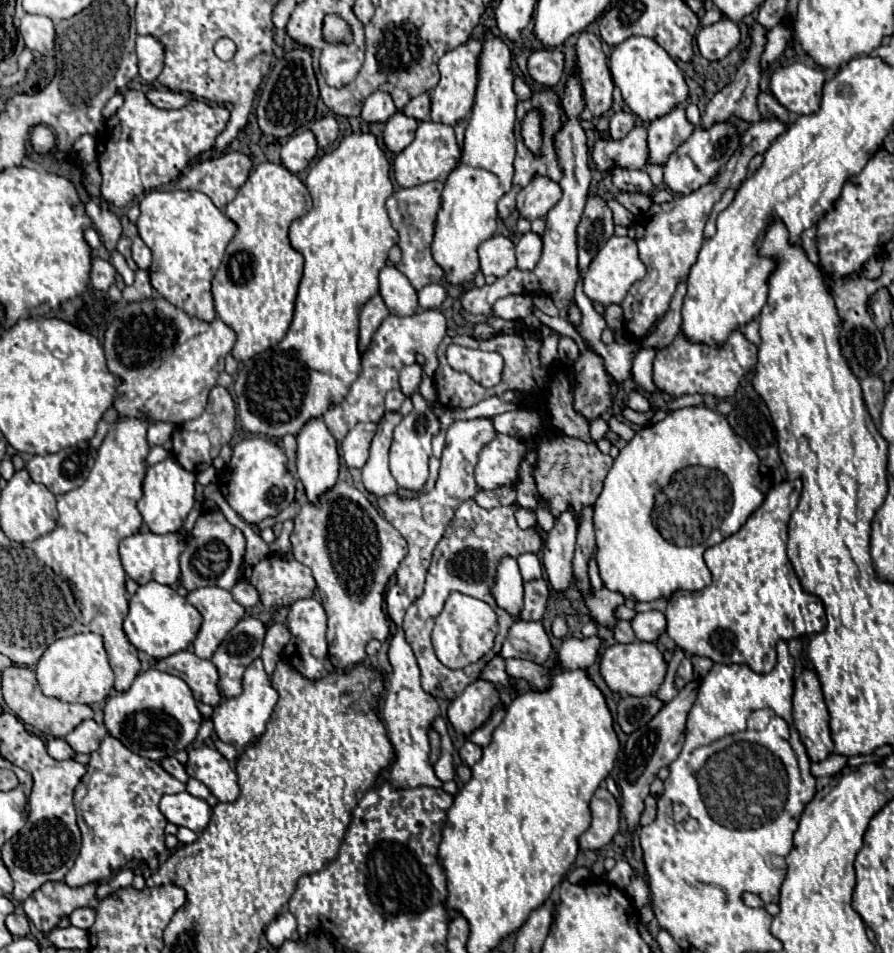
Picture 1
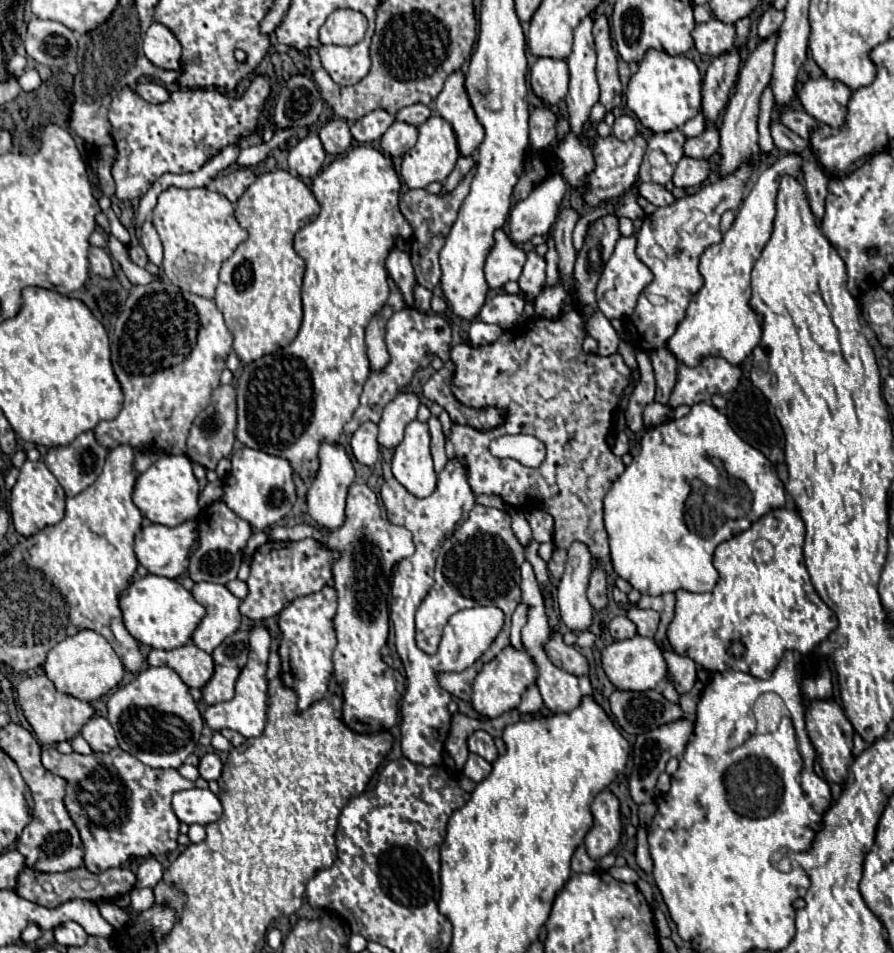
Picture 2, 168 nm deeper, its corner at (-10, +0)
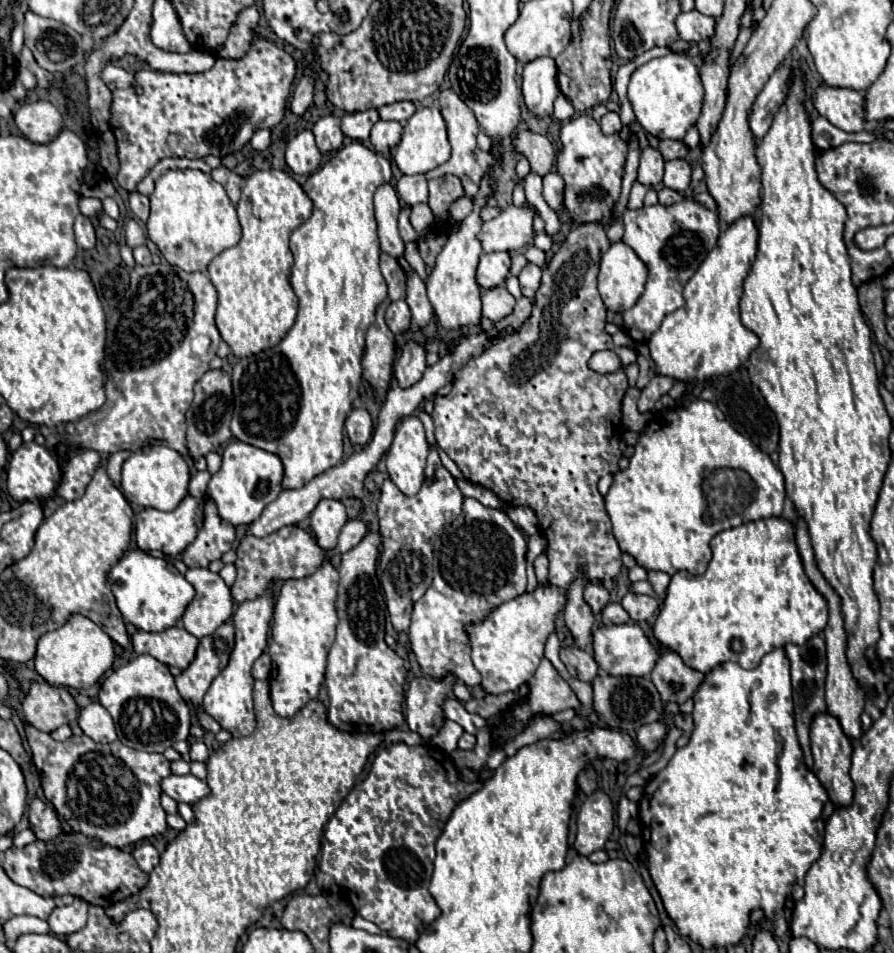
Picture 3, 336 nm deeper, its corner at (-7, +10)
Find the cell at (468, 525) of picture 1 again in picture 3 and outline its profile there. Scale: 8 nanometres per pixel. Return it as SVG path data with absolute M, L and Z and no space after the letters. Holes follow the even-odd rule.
M465 498L461 516L445 528L441 544L439 578L433 578L433 584L413 606L409 642L427 676L441 678L451 670L457 680L473 688L481 676L471 662L471 648L467 648L467 624L479 624L483 616L491 614L491 608L525 592L527 542L503 510Z

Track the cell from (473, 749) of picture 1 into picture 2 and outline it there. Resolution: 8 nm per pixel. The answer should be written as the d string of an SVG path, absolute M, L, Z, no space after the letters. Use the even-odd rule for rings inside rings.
M476 730L468 738L468 748L470 748L470 752L480 754L488 762L494 762L498 758L498 750L494 746L494 738L488 732L484 732L484 730Z

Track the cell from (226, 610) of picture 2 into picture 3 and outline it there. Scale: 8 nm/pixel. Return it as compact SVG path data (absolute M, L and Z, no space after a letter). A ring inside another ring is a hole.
M207 568L187 570L185 578L197 594L183 614L183 628L195 638L209 636L233 614L231 590L219 574Z

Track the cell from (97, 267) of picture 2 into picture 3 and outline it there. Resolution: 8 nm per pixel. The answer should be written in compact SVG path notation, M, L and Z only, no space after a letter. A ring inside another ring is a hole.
M79 214L75 220L75 240L77 240L77 246L83 250L93 250L95 242L97 242L95 228L93 228L91 220L83 214Z

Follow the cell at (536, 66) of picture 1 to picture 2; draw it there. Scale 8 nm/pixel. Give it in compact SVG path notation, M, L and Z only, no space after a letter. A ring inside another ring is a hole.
M538 58L530 68L530 88L546 104L554 106L568 94L568 66L564 60Z

